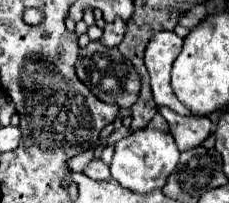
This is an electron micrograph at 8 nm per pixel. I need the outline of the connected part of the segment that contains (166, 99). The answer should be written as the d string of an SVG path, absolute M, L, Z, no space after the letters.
M160 31L156 33L150 43L146 45L146 55L144 63L150 73L150 85L152 85L152 95L158 105L166 105L178 115L192 115L186 111L186 107L176 99L172 87L170 87L170 69L174 59L178 57L182 49L182 39L174 31Z

